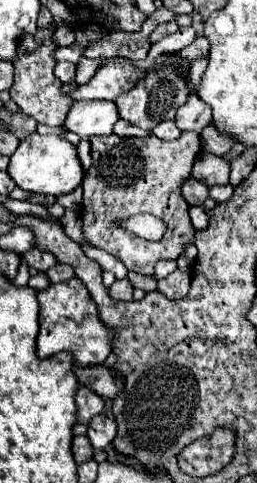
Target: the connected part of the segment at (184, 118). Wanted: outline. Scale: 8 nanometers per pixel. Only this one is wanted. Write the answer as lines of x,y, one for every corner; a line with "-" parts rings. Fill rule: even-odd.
191,93
175,113
175,125
179,127
179,131
201,133
203,127
207,127
209,123
211,123
211,109
203,105
203,101
195,93

